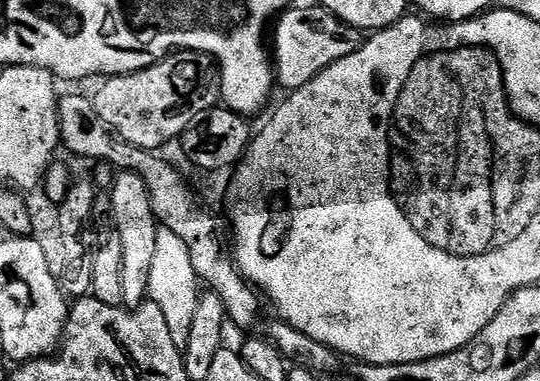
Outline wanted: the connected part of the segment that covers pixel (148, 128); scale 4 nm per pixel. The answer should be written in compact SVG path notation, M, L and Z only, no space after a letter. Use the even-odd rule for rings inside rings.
M176 51L161 63L143 69L139 73L106 78L100 85L103 86L93 93L97 115L101 115L101 119L105 119L105 123L109 123L109 127L121 139L125 139L131 145L152 151L162 150L162 145L169 144L174 137L175 140L182 138L192 125L206 117L220 104L223 91L223 85L219 81L219 67L215 60L203 53L186 51Z

